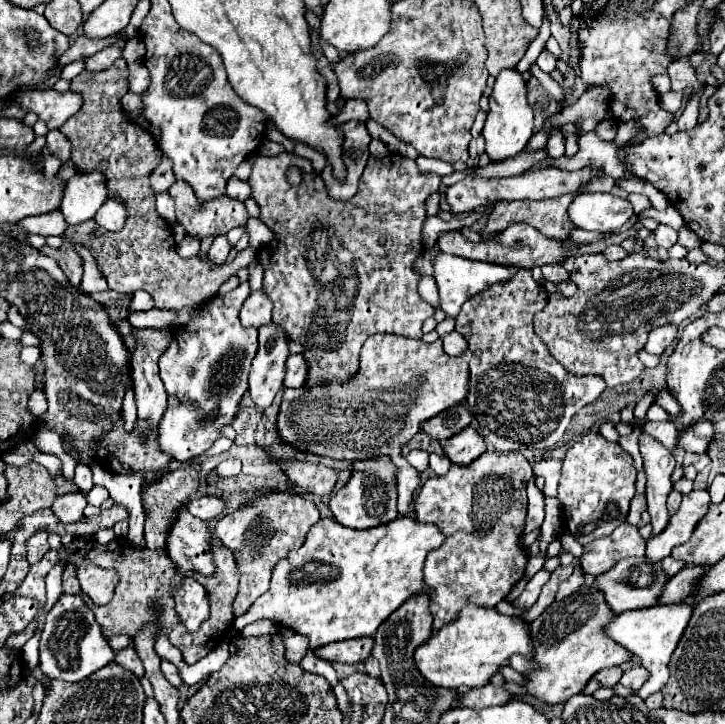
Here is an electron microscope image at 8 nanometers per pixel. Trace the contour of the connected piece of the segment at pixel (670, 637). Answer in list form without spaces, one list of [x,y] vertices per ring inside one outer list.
[[[656,605],[656,607],[620,613],[608,623],[606,635],[610,639],[614,639],[616,643],[620,643],[622,647],[626,647],[632,655],[636,655],[642,661],[642,665],[650,671],[650,679],[638,691],[638,695],[642,699],[650,697],[652,693],[658,693],[666,685],[666,681],[670,677],[670,671],[668,671],[670,655],[676,649],[678,641],[682,639],[684,627],[688,625],[692,611],[694,611],[694,607],[688,607],[688,605]]]

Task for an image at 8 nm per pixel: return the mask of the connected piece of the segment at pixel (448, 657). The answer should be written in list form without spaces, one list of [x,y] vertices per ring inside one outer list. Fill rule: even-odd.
[[[468,603],[456,621],[444,625],[438,633],[432,633],[432,637],[416,649],[414,659],[420,673],[432,685],[468,691],[490,683],[492,675],[498,673],[500,667],[508,665],[512,655],[532,657],[528,623],[520,617],[502,615],[494,607]]]

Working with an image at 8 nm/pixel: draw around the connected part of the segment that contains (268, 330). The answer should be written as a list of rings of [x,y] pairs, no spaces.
[[[276,323],[258,329],[260,347],[250,369],[250,397],[256,407],[270,407],[282,389],[286,375],[286,359],[290,355],[288,335]]]

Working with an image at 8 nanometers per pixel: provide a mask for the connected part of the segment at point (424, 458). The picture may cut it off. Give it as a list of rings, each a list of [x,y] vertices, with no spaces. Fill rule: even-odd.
[[[413,450],[405,458],[418,472],[423,472],[429,466],[429,453],[427,451]]]

